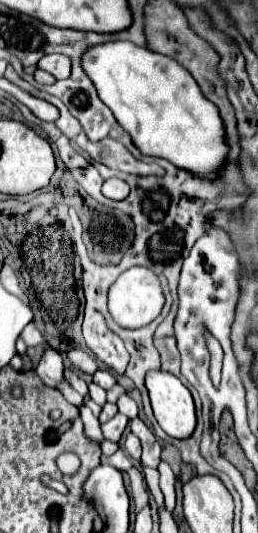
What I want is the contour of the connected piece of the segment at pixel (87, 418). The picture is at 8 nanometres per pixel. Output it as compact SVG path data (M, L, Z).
M87 406L79 408L79 412L81 412L83 426L85 426L85 436L87 436L91 442L101 444L101 442L105 440L105 436L103 436L103 432L101 432L101 424L99 424L99 420L93 416L93 412L91 412Z

